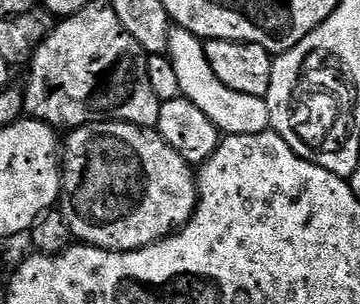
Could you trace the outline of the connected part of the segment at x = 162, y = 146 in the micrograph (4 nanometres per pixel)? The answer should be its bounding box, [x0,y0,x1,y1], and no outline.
[60,119,198,253]

